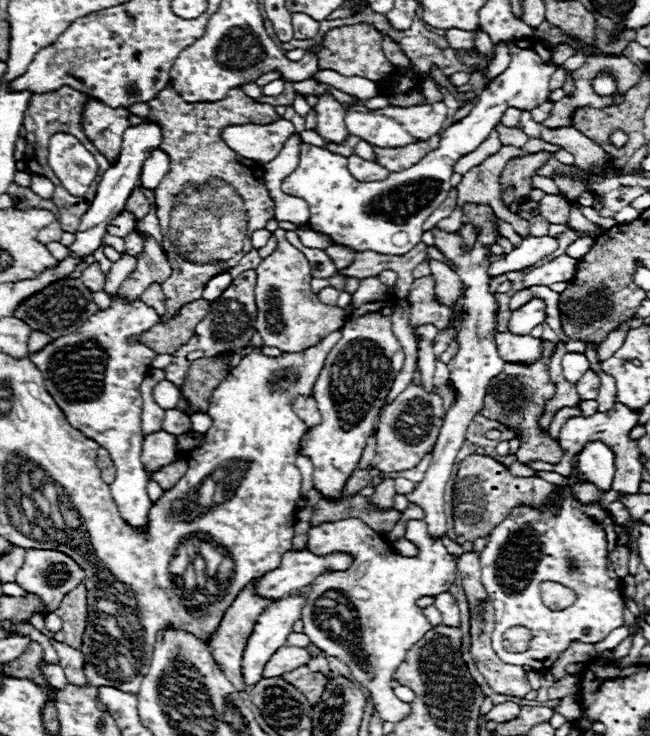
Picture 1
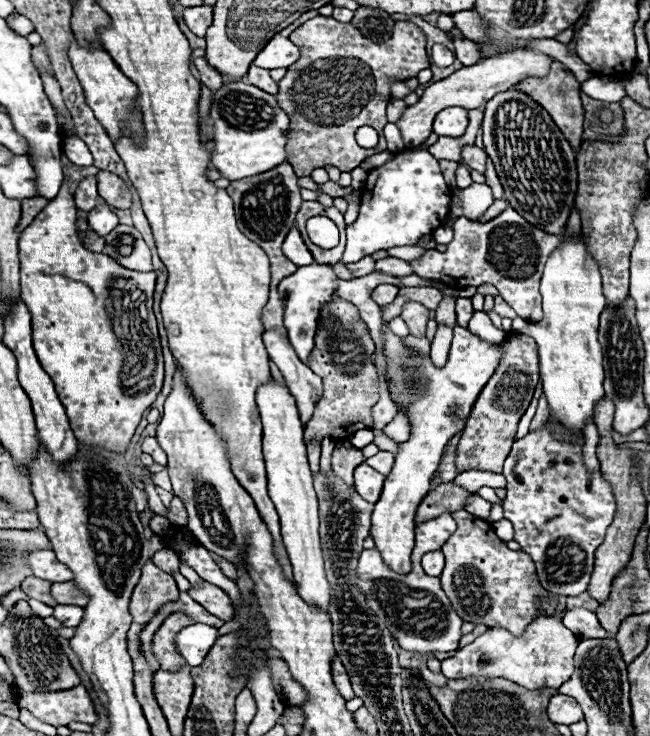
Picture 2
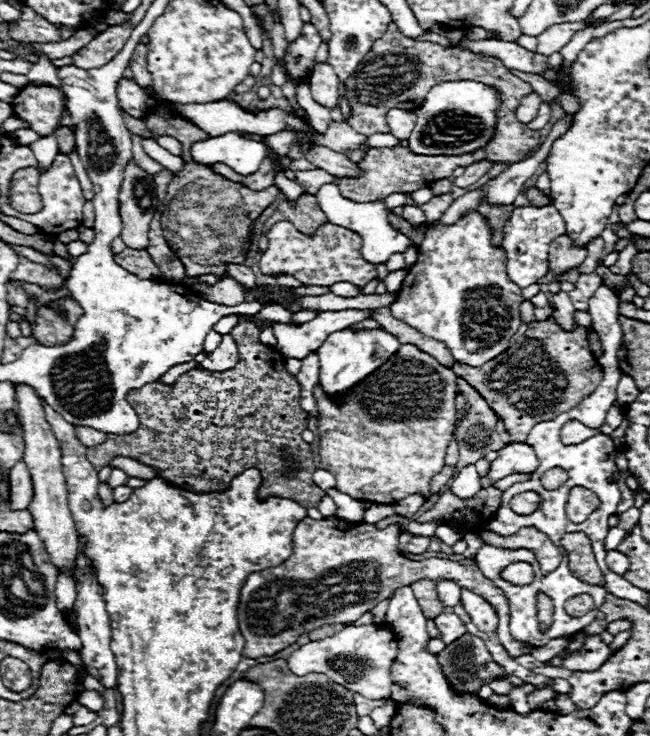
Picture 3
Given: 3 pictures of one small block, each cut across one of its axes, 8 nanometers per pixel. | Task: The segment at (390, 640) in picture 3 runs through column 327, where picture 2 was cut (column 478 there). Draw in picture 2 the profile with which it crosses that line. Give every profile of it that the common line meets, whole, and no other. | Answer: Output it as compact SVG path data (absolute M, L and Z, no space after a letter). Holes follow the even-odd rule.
M560 614L546 618L546 616L538 616L528 628L526 634L522 636L512 636L508 630L504 628L490 628L486 630L480 638L476 638L472 644L456 650L456 654L452 658L442 660L442 674L446 678L468 678L468 676L486 676L486 678L506 678L510 682L516 682L520 686L526 686L530 690L538 690L538 688L558 688L562 686L562 682L570 680L570 674L574 672L574 664L572 658L576 654L578 648L578 636L574 632L570 632L562 620Z

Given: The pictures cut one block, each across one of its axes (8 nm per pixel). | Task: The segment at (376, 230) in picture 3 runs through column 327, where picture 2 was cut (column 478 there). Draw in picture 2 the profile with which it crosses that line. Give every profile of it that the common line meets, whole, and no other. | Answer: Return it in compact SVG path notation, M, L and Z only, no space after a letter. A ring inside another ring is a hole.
M472 184L468 188L464 188L462 192L454 192L452 194L452 206L450 210L456 214L456 216L466 216L470 220L476 220L480 218L486 208L494 202L494 196L492 196L492 188L486 186L486 184Z

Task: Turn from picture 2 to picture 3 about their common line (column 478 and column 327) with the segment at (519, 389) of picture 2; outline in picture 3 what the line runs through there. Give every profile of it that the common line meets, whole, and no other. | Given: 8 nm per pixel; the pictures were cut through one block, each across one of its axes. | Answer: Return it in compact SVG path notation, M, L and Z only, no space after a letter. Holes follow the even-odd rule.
M404 344L340 402L330 398L320 384L314 390L314 398L318 402L320 468L336 476L336 488L340 492L376 504L394 504L410 494L422 494L424 500L430 500L430 480L444 466L446 448L456 424L456 374L450 368L444 368L436 358L420 352L416 346Z

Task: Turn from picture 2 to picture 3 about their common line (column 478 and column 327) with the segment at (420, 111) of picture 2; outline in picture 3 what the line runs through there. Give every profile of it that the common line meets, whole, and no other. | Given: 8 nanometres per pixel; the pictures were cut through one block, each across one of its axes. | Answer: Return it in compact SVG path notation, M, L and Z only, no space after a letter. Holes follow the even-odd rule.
M328 62L316 64L314 74L310 78L310 90L312 90L312 98L320 106L324 106L324 108L336 106L336 102L338 102L338 76Z

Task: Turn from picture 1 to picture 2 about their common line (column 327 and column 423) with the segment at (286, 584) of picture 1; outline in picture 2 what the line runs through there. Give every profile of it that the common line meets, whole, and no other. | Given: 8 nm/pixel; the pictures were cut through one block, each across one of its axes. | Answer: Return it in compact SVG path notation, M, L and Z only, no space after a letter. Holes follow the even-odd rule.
M428 552L422 556L422 568L426 574L430 576L440 576L442 574L442 568L444 568L444 556L442 552Z

